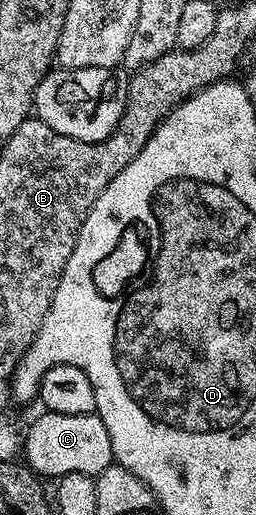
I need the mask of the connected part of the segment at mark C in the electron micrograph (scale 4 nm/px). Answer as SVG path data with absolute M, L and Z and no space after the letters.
M44 411L32 423L28 435L22 439L22 455L27 466L41 477L59 477L70 473L101 475L107 467L113 466L110 433L102 425L99 415L71 415Z

